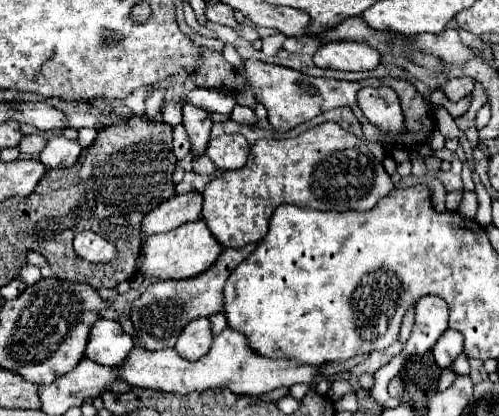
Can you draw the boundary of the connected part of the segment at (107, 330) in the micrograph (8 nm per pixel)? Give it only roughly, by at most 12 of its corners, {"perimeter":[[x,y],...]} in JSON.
{"perimeter":[[120,322],[92,326],[86,358],[118,366],[128,358],[132,336]]}

